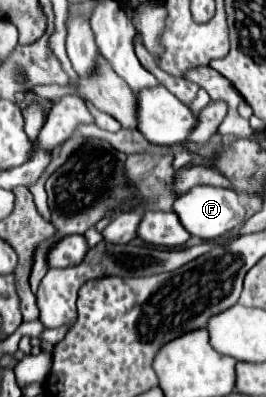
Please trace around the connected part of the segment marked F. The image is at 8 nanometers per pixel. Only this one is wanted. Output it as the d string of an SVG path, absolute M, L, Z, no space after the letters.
M194 186L192 190L184 192L178 200L174 200L172 210L178 214L182 226L192 236L198 236L202 240L214 240L214 238L234 230L236 226L240 226L244 222L244 214L246 214L246 210L234 190L216 188L216 186Z

